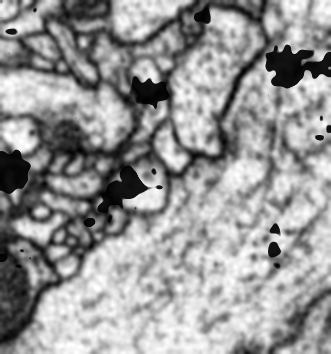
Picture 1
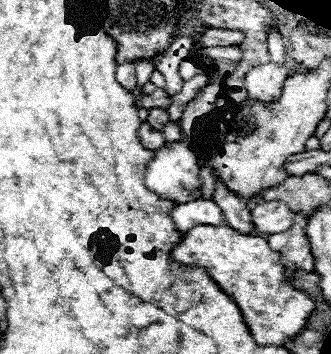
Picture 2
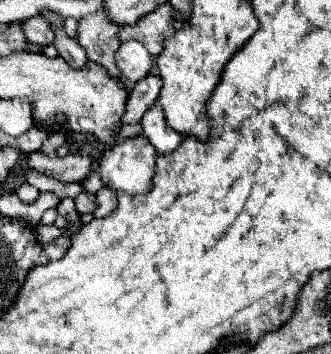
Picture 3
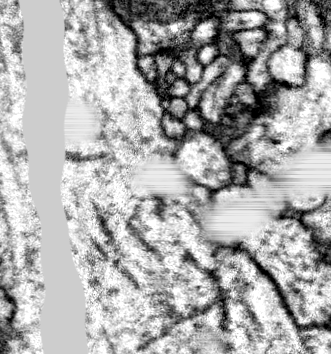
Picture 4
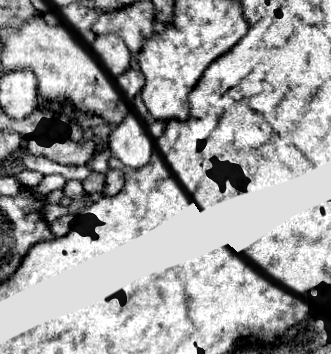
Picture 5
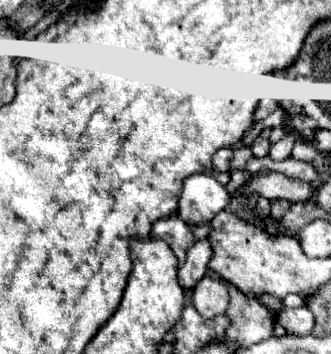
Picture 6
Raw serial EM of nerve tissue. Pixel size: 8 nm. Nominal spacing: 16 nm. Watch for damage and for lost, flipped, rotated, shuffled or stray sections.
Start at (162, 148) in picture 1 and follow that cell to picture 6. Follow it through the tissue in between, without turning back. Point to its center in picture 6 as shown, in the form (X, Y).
(175, 232)

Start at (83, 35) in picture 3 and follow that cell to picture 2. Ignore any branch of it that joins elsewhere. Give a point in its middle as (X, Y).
(304, 194)

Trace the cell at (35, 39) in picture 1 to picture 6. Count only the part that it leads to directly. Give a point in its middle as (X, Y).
(299, 321)

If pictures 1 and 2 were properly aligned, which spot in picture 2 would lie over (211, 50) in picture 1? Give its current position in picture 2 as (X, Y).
(272, 289)

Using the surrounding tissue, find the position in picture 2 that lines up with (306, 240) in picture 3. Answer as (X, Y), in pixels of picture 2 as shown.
(41, 310)

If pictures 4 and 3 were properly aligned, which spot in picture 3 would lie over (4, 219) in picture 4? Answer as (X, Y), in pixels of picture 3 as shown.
(237, 314)

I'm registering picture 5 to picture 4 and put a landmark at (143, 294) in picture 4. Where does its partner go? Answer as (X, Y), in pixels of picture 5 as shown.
(259, 171)

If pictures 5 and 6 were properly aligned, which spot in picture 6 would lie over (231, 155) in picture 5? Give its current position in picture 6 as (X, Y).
(81, 196)

